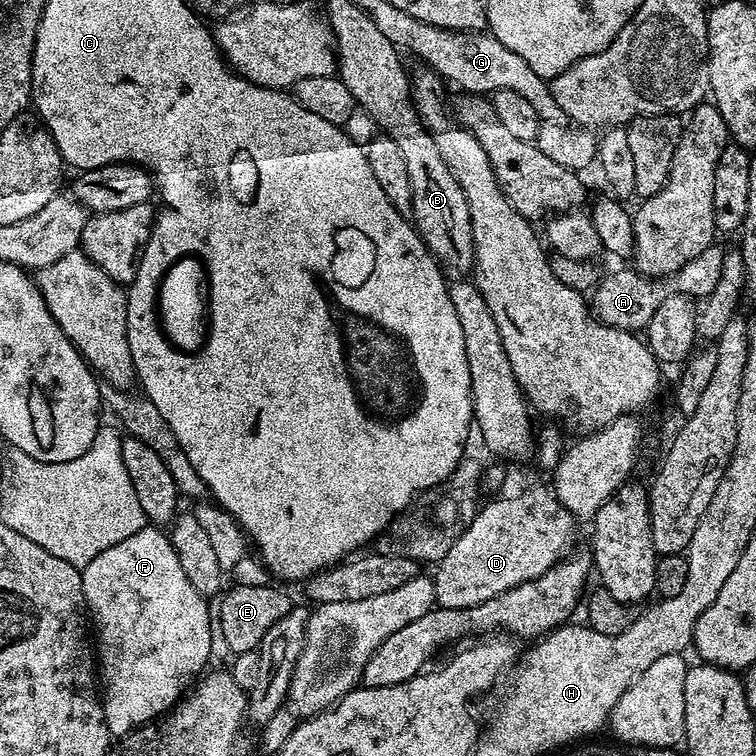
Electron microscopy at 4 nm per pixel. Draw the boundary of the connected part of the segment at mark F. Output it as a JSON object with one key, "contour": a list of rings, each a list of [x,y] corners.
{"contour":[[[146,526],[138,530],[138,534],[122,538],[118,546],[102,550],[102,554],[95,556],[82,569],[80,577],[87,615],[94,628],[96,623],[100,631],[98,672],[102,677],[104,721],[109,737],[119,738],[163,716],[209,667],[212,636],[214,640],[214,616],[208,613],[209,601],[200,596],[186,579],[182,565],[178,562],[178,554],[174,554],[171,539],[155,526]]]}

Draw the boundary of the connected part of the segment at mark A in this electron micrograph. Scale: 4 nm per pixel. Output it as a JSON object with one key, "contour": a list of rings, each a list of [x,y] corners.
{"contour":[[[713,246],[702,250],[698,258],[686,262],[682,270],[678,270],[672,276],[649,278],[631,267],[620,268],[613,276],[605,275],[596,285],[590,296],[590,308],[596,319],[606,326],[626,330],[627,332],[639,333],[647,329],[650,318],[654,318],[654,310],[666,302],[671,296],[690,296],[693,298],[707,298],[718,286],[718,278],[722,270],[725,249]]]}

